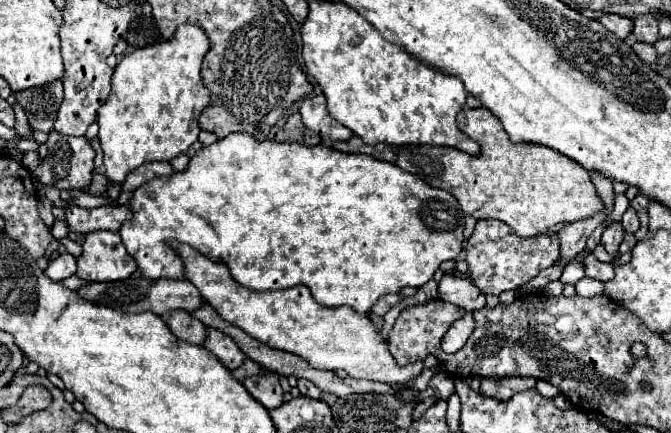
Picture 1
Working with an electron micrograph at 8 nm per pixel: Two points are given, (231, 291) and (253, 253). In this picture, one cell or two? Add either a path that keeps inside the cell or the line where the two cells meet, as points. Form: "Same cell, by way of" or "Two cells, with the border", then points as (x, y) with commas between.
Two cells, with the border (206, 256), (211, 257), (214, 261), (225, 263), (229, 272), (231, 272), (231, 276), (244, 288), (249, 288), (256, 292), (278, 290)

